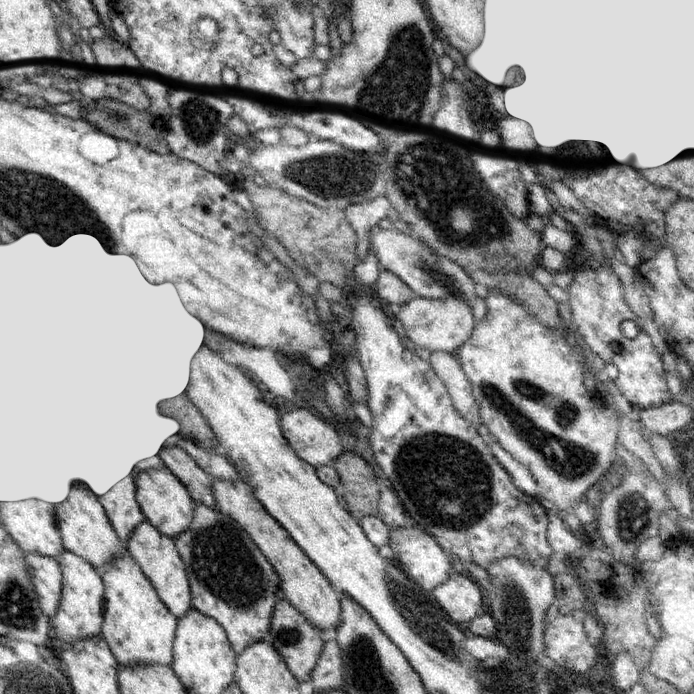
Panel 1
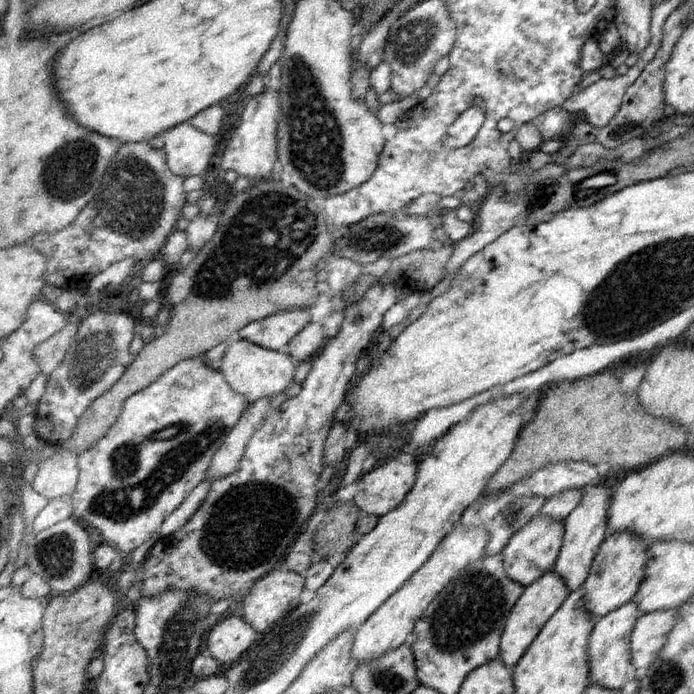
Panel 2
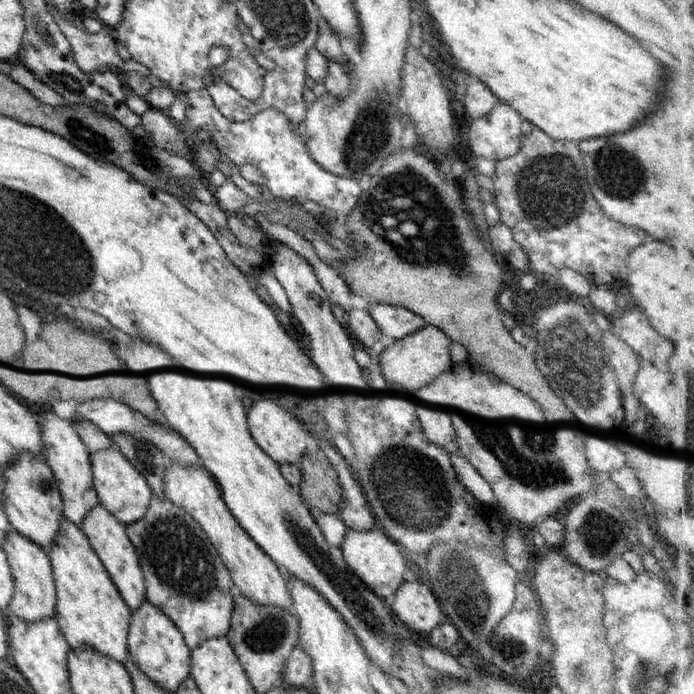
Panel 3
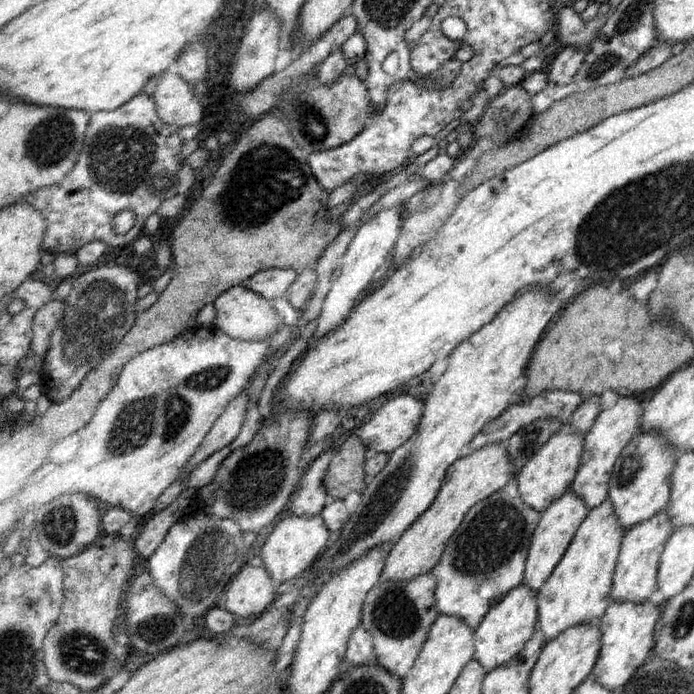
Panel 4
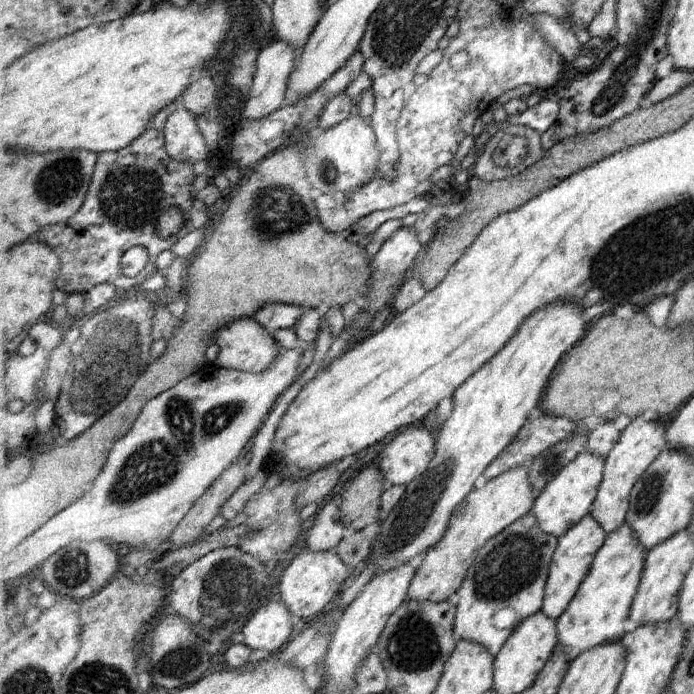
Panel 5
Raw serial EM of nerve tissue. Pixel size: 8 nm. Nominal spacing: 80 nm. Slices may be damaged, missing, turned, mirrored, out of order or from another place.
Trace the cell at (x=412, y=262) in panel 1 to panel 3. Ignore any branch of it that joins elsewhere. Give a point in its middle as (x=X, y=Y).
(x=392, y=321)

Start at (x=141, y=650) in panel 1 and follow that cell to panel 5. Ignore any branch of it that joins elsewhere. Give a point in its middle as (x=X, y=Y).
(x=601, y=613)

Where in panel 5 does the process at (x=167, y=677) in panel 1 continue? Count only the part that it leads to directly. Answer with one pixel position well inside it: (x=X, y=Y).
(x=595, y=678)

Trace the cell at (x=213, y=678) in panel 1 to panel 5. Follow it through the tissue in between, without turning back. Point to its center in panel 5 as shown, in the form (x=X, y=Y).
(x=535, y=640)

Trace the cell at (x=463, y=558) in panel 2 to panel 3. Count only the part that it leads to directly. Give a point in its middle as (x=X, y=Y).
(x=251, y=575)

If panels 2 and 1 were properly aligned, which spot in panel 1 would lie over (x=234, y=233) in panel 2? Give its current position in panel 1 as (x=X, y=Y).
(x=471, y=173)

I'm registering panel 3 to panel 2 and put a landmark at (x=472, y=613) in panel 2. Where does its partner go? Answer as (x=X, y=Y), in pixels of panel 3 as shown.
(x=178, y=565)

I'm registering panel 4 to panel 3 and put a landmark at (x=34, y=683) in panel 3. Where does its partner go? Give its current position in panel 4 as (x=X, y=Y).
(x=627, y=673)

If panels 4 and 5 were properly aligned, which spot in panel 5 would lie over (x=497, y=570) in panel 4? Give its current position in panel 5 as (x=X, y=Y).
(x=513, y=604)

